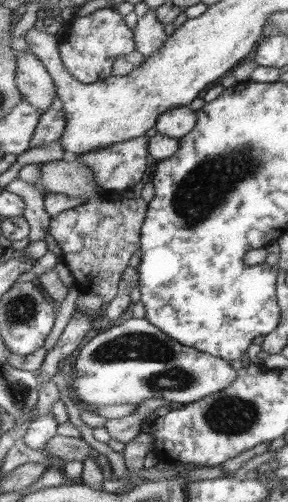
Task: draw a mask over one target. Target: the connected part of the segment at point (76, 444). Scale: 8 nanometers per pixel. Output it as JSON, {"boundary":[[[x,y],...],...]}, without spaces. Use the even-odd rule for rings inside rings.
{"boundary":[[[56,435],[47,442],[45,455],[57,456],[65,462],[85,461],[88,457],[98,456],[97,452],[82,437]]]}

